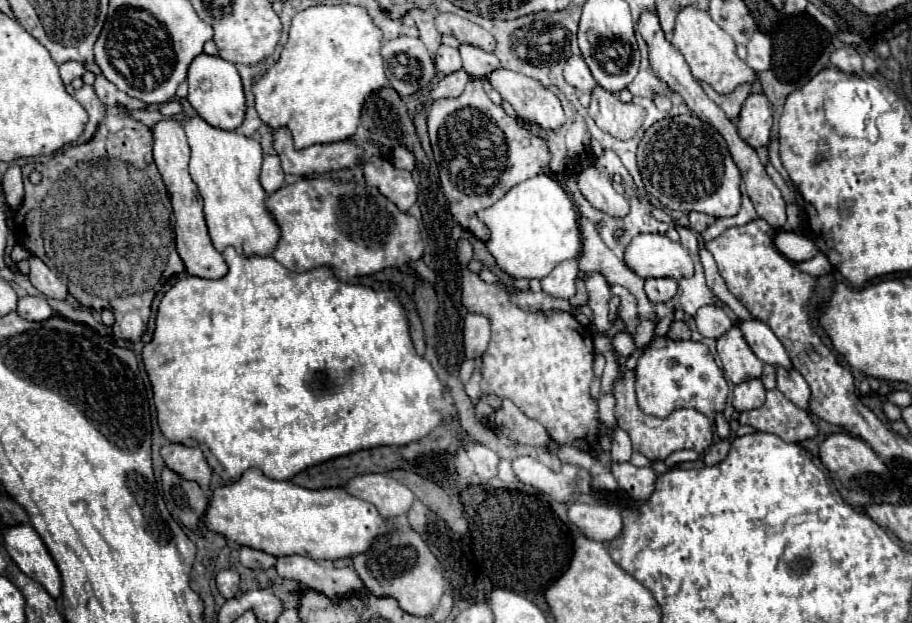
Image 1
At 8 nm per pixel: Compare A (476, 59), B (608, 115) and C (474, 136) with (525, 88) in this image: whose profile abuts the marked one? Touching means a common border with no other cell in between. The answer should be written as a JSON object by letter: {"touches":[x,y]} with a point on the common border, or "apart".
{"A":{"touches":[491,71]},"B":"apart","C":{"touches":[523,120]}}

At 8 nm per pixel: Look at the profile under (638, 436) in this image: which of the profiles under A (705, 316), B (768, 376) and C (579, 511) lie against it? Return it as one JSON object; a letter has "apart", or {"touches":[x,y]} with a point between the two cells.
{"A":"apart","B":"apart","C":"apart"}

